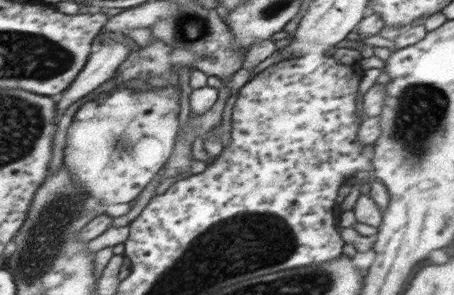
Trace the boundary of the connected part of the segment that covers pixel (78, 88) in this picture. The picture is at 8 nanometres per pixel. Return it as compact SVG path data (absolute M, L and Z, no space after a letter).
M113 40L98 44L97 51L91 54L79 76L58 94L55 102L58 116L62 116L76 101L111 82L115 70L127 59L131 50L130 45Z

